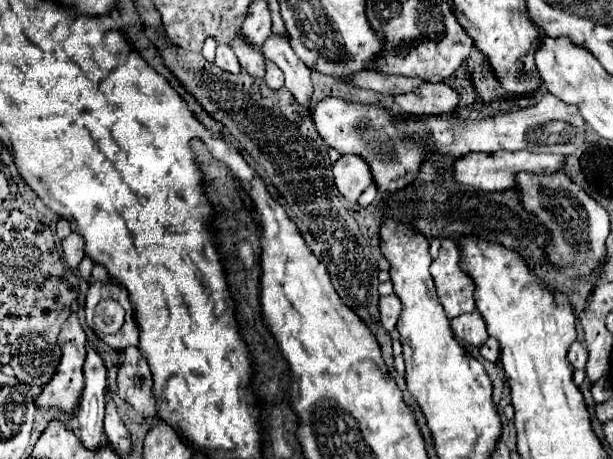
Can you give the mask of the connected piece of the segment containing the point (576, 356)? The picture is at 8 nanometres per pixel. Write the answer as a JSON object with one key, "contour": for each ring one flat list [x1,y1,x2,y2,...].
{"contour":[[574,343,570,349,568,349,568,361,572,363,574,369,584,369,586,361,588,361,588,351,582,347,582,343]]}

